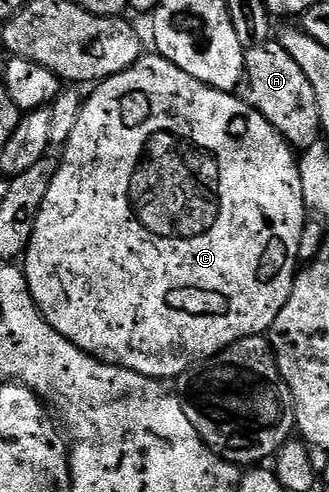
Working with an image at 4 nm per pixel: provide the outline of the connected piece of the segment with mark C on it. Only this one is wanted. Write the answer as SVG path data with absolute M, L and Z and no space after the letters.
M141 56L140 60L135 61L129 69L113 77L107 77L93 88L96 90L92 94L90 92L87 94L82 107L82 115L78 115L78 123L74 126L74 131L70 131L68 144L62 149L58 171L46 191L46 199L42 199L42 207L36 216L32 238L28 248L22 254L22 268L34 303L40 308L40 314L46 319L46 323L50 323L50 327L54 327L54 331L58 331L58 335L70 339L70 343L78 346L83 353L88 353L106 365L116 365L120 369L129 369L138 375L146 375L147 377L175 379L184 374L192 365L197 365L200 361L213 357L215 353L221 353L226 347L230 347L236 341L241 341L243 337L258 337L267 334L274 319L278 319L278 311L282 311L282 307L286 307L286 299L290 299L292 283L298 272L299 240L306 224L306 216L304 217L306 206L302 195L302 175L300 174L300 162L297 154L286 138L253 105L249 105L247 100L241 98L239 101L235 92L223 93L206 83L198 83L198 79L194 79L194 75L186 75L186 71L182 71L175 63L167 61L162 56L151 56Z

